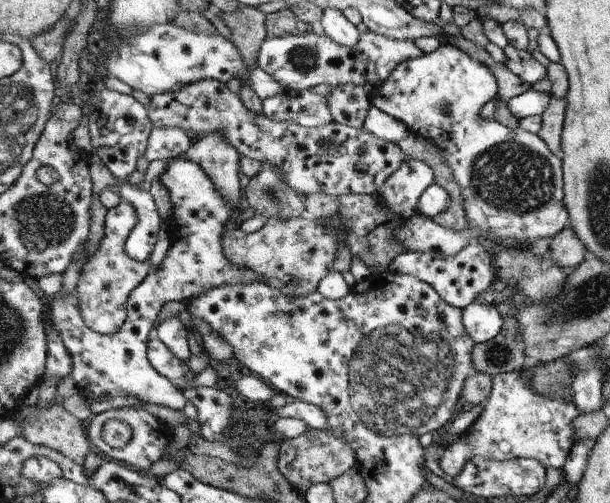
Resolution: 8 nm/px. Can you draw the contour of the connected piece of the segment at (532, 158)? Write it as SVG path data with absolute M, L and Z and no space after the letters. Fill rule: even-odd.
M449 43L441 44L432 53L405 61L388 80L375 87L370 96L372 106L402 121L410 133L434 141L434 145L444 151L446 165L452 169L452 175L461 187L463 207L468 219L464 231L444 230L416 211L397 232L398 243L404 245L404 252L433 253L436 257L452 257L468 244L475 242L508 241L516 243L518 247L524 247L530 246L536 239L552 239L562 229L571 227L566 207L562 203L562 155L553 153L538 134L520 127L506 127L495 118L482 119L482 109L498 97L498 84L494 74L481 61L475 60ZM445 105L449 108L448 113L443 111Z

